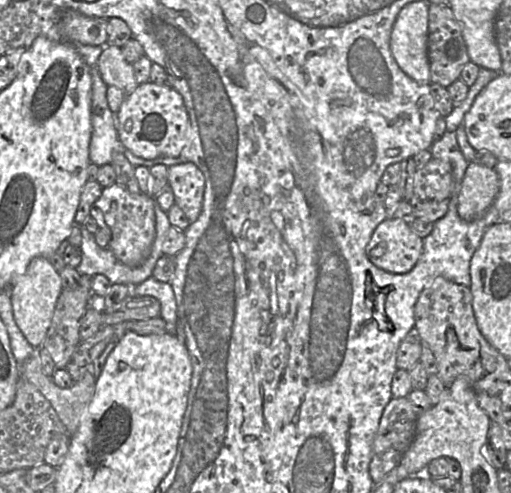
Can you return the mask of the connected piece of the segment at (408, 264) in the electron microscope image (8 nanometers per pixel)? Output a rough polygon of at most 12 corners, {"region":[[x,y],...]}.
{"region":[[387,218],[366,247],[393,274],[410,272],[423,239],[402,219]]}

